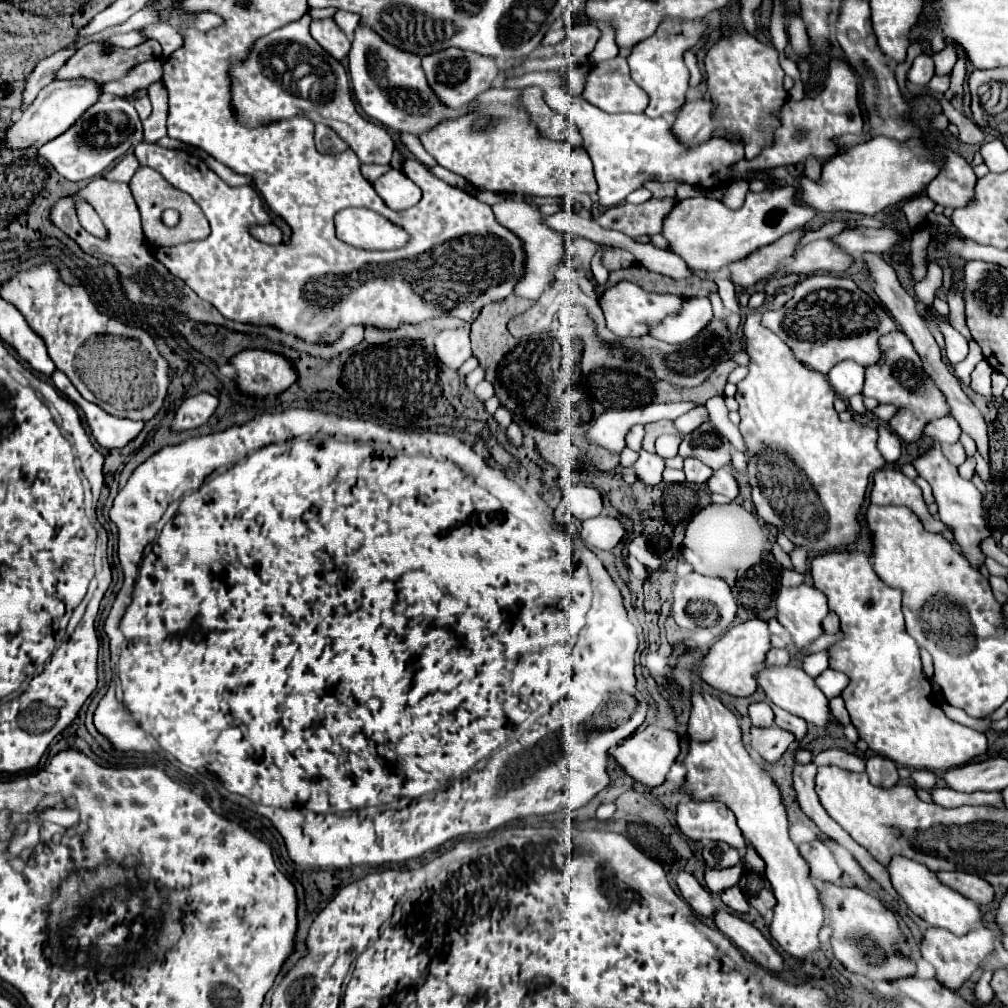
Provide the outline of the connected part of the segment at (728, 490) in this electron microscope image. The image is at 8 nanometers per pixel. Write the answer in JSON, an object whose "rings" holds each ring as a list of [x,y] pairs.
{"rings":[[[729,468],[714,471],[714,475],[708,479],[708,487],[712,493],[726,495],[731,500],[739,495],[739,486]]]}

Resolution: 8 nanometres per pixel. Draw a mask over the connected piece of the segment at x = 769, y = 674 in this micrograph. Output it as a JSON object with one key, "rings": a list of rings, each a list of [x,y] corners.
{"rings":[[[762,667],[762,671],[758,673],[758,685],[766,691],[766,697],[776,703],[778,707],[806,719],[808,723],[816,725],[816,727],[828,727],[834,723],[834,717],[830,713],[828,707],[828,697],[816,687],[814,679],[810,675],[806,675],[802,669],[798,667]]]}

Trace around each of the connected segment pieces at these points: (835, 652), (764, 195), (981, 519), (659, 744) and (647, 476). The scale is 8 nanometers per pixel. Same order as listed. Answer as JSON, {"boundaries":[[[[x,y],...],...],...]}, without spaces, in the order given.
{"boundaries":[[[[860,551],[818,555],[810,563],[810,573],[814,587],[828,597],[828,607],[840,617],[840,627],[846,635],[844,641],[830,647],[830,669],[842,671],[850,677],[850,685],[842,691],[842,699],[846,701],[846,709],[860,733],[860,739],[864,739],[874,753],[888,757],[898,765],[908,769],[930,769],[936,773],[966,765],[974,757],[984,755],[988,749],[986,735],[948,719],[936,701],[930,699],[930,681],[922,673],[918,645],[904,627],[904,615],[900,611],[902,591],[880,581],[872,569],[870,557]]],[[[784,185],[784,187],[772,187],[772,189],[764,189],[762,193],[752,193],[748,191],[746,195],[746,203],[738,209],[732,211],[728,209],[722,201],[718,199],[710,199],[706,195],[694,197],[694,199],[684,199],[680,203],[674,205],[674,209],[670,211],[670,215],[664,221],[664,237],[670,241],[670,247],[674,253],[678,253],[692,269],[722,269],[734,261],[740,261],[744,257],[748,257],[750,253],[758,251],[760,247],[766,247],[774,241],[778,241],[782,235],[804,227],[812,217],[816,215],[814,209],[810,209],[810,205],[802,205],[798,201],[798,189],[794,185]]],[[[934,443],[932,451],[928,451],[924,457],[916,459],[914,467],[920,473],[920,477],[924,477],[930,483],[930,487],[934,491],[934,499],[936,499],[938,509],[940,509],[938,515],[944,521],[944,525],[948,525],[952,529],[954,541],[962,549],[962,555],[966,557],[966,561],[972,567],[978,569],[984,563],[984,559],[986,559],[986,555],[980,549],[980,541],[992,535],[990,527],[986,523],[986,517],[984,517],[986,513],[984,513],[984,507],[982,507],[980,491],[970,481],[966,481],[966,479],[962,479],[958,475],[958,469],[946,461],[946,457],[942,455],[938,443]]],[[[648,725],[642,731],[636,731],[634,735],[626,737],[614,751],[612,751],[614,759],[626,769],[626,773],[640,781],[646,787],[658,787],[664,783],[672,763],[676,761],[676,757],[680,755],[680,735],[672,729],[666,727],[658,727],[658,725]]],[[[640,451],[640,459],[634,465],[634,471],[638,475],[640,481],[648,483],[648,485],[656,485],[662,481],[662,471],[664,471],[664,457],[660,457],[658,453],[650,453],[650,451]]]]}

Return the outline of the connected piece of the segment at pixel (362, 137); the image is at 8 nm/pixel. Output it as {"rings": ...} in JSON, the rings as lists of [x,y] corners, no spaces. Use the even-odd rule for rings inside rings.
{"rings":[[[306,13],[306,17],[300,17],[298,21],[294,21],[290,25],[284,25],[284,27],[268,33],[266,37],[260,37],[254,43],[254,47],[250,47],[246,59],[234,61],[234,65],[230,65],[230,81],[232,81],[230,83],[232,85],[230,103],[232,103],[234,115],[238,117],[238,121],[242,125],[246,125],[250,129],[302,115],[314,123],[322,123],[322,125],[328,125],[330,129],[334,129],[338,133],[338,137],[342,137],[350,145],[350,149],[354,149],[360,163],[388,165],[392,159],[392,151],[394,151],[392,137],[388,135],[388,131],[382,125],[376,125],[374,121],[358,115],[344,65],[340,61],[336,61],[334,57],[330,57],[330,53],[326,53],[310,37],[308,25],[310,25],[310,13]],[[284,41],[300,45],[300,47],[296,47],[298,49],[296,57],[292,57],[292,55],[284,57],[288,69],[282,75],[278,75],[278,77],[264,75],[262,53],[266,53],[270,45],[284,43]]]}

